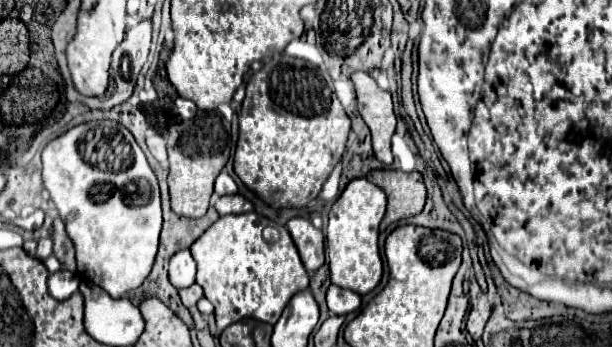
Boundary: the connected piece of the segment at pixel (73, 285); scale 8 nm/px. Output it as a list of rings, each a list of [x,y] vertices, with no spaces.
[[[57,271],[49,277],[47,285],[49,285],[49,293],[55,299],[63,301],[63,299],[69,299],[79,289],[79,275],[71,271]]]

